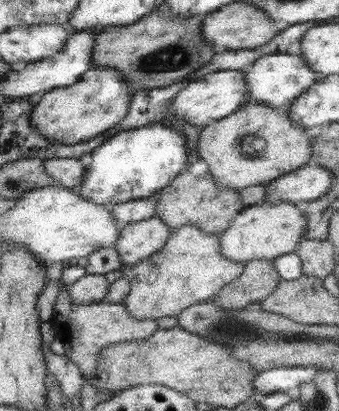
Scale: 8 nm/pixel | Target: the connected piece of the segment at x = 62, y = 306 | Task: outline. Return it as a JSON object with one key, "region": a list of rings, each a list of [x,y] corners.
{"region":[[[62,288],[53,305],[53,315],[50,320],[57,339],[64,348],[64,357],[77,365],[80,375],[89,379],[94,375],[95,361],[99,353],[111,345],[123,342],[147,340],[157,331],[155,320],[137,321],[131,318],[122,304],[107,301],[89,305],[74,305],[65,289]]]}

